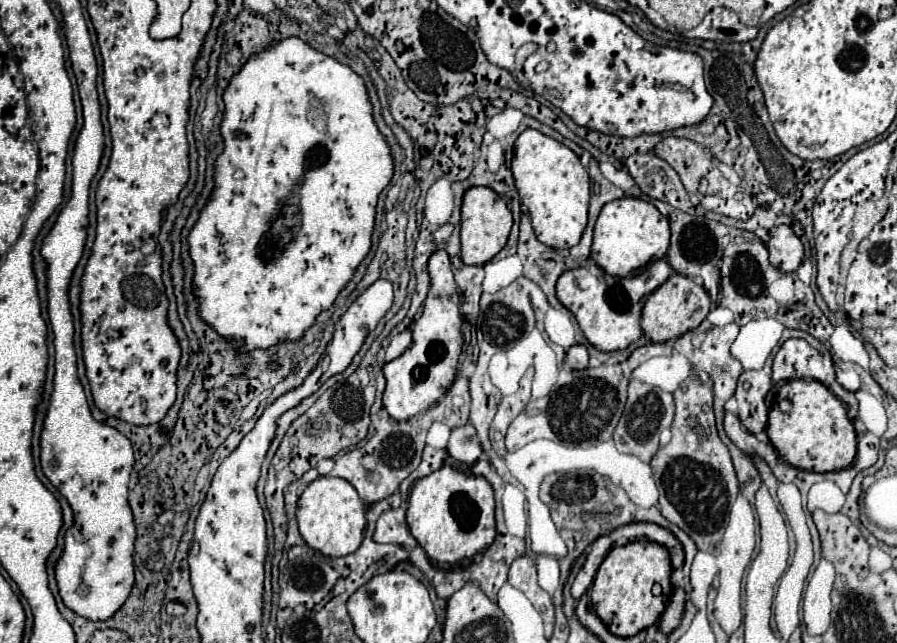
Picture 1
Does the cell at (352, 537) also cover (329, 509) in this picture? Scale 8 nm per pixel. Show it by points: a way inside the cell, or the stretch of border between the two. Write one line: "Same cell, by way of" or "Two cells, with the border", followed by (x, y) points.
Same cell, by way of (348, 542)

